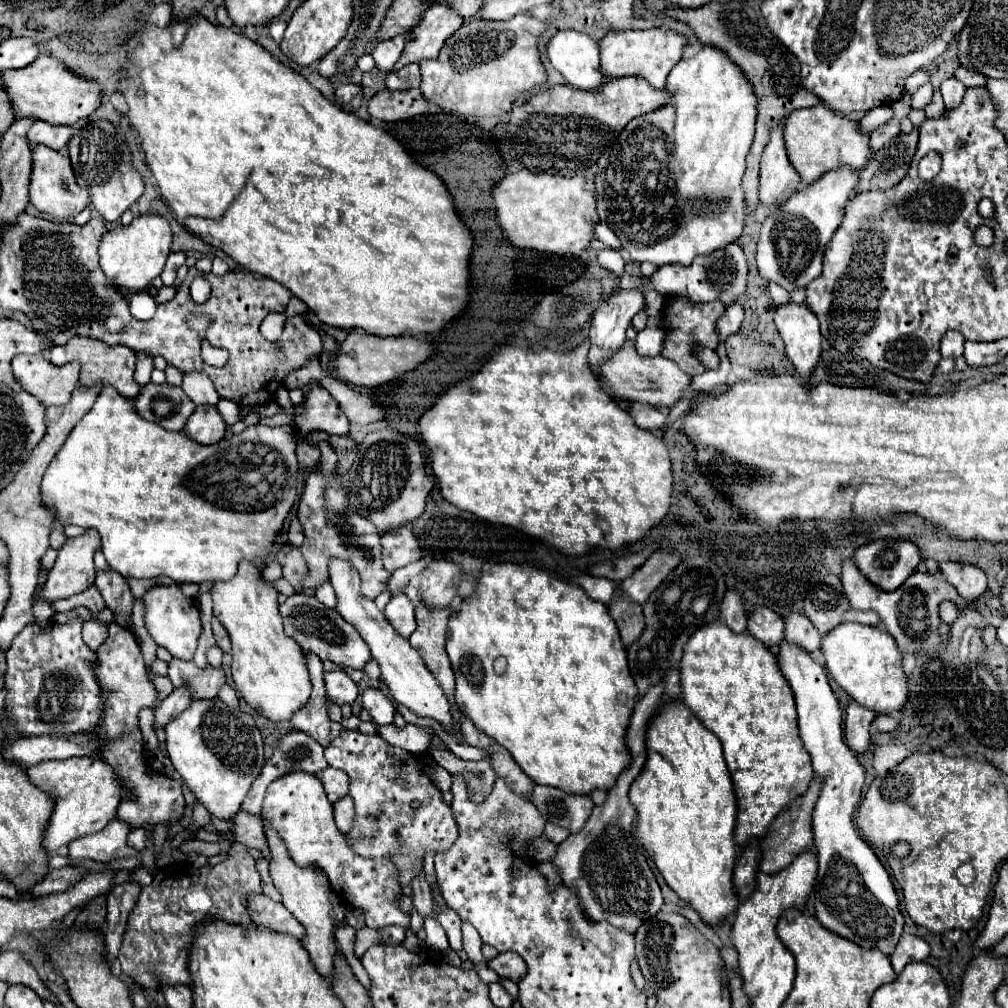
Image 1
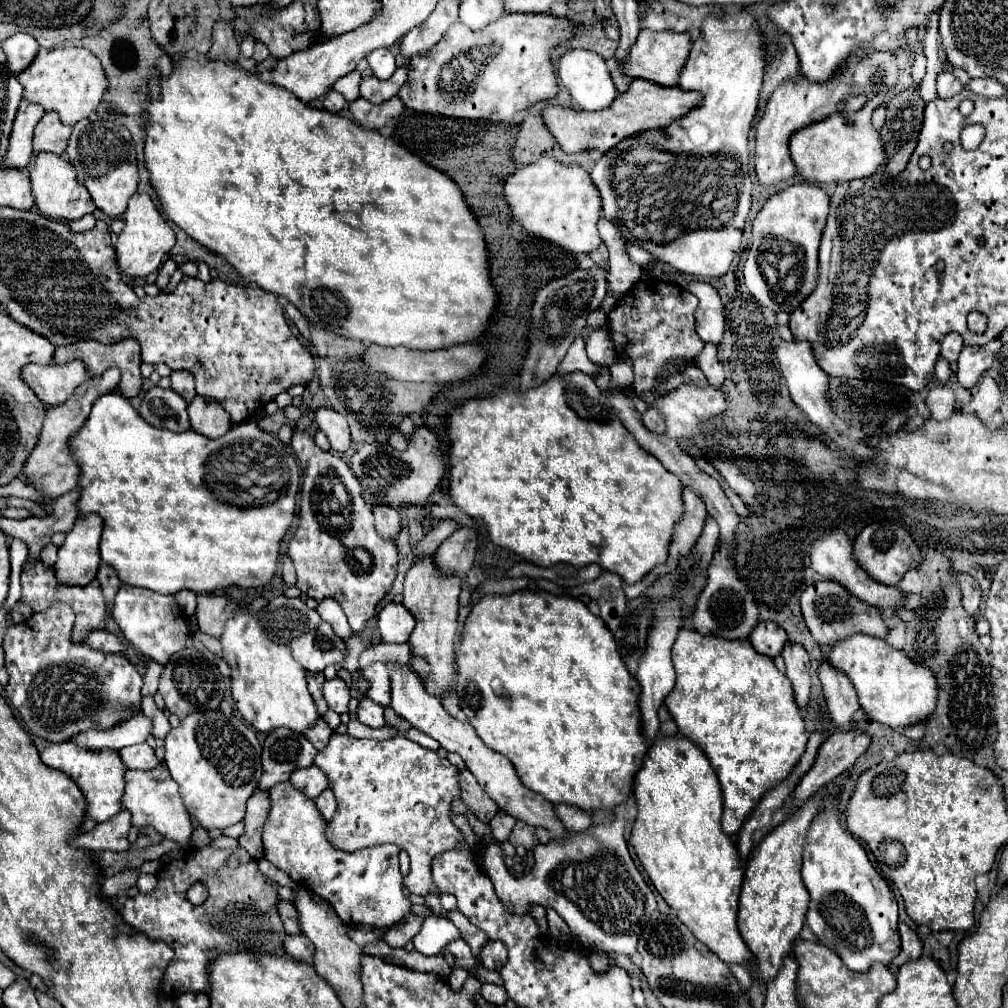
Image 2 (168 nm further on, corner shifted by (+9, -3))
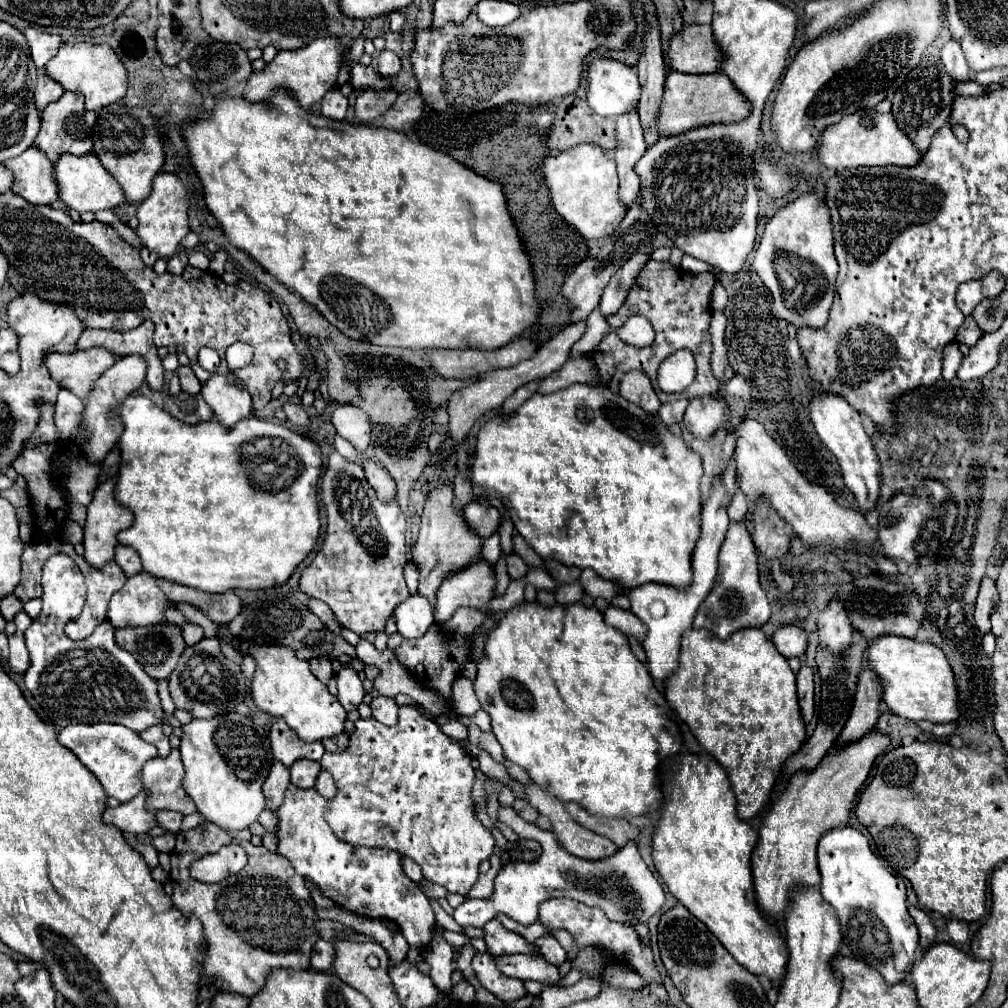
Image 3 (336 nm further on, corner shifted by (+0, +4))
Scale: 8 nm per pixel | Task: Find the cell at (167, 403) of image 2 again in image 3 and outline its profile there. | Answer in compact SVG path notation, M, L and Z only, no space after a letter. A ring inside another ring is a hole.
M180 392L178 396L168 396L164 400L164 410L186 424L204 422L214 416L212 408L204 402L204 398L200 394L192 396L186 392Z

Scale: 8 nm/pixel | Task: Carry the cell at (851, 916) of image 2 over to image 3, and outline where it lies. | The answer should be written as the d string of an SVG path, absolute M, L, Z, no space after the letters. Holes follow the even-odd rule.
M850 826L830 830L820 838L818 866L822 874L820 892L838 914L846 948L854 958L878 970L888 984L904 982L914 966L918 948L918 928L906 908L904 880L890 874L872 854L868 838ZM904 958L906 970L898 968Z

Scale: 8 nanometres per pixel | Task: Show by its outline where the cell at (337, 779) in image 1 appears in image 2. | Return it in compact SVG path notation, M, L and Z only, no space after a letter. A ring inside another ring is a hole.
M311 765L311 767L305 767L305 769L295 771L291 775L291 783L295 787L299 787L311 799L317 799L329 787L327 775L317 765Z

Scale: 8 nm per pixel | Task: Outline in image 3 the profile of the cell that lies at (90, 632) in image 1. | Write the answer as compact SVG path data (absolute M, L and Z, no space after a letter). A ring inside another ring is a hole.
M154 624L154 626L136 626L136 628L122 628L116 630L116 642L120 648L128 650L152 676L154 680L168 680L172 670L176 668L182 652L186 650L186 642L182 638L182 628L178 624Z

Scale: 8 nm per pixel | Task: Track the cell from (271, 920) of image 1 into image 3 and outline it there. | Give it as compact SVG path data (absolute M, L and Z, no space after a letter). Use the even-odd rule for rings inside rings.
M318 940L318 952L312 954L312 968L316 972L330 972L334 962L334 946L326 940Z

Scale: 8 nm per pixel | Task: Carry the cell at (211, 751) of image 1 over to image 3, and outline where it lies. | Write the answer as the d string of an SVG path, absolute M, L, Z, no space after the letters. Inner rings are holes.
M230 712L224 716L216 716L210 720L198 720L194 718L190 724L182 726L182 742L180 742L180 754L184 762L184 790L186 794L194 800L198 812L212 824L224 828L226 832L236 832L236 830L246 830L250 824L254 824L260 816L260 812L266 808L264 806L264 794L262 794L262 784L270 772L272 766L272 750L270 750L270 740L268 732L258 726L252 718L240 716L238 712Z

